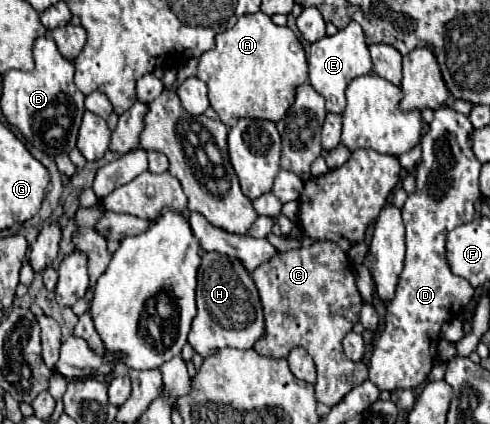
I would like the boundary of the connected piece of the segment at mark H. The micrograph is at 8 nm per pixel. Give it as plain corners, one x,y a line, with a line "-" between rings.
201,251
197,277
197,315
189,331
189,343
193,349
201,357
223,347
251,349
255,341
263,337
263,309
249,271
233,257

